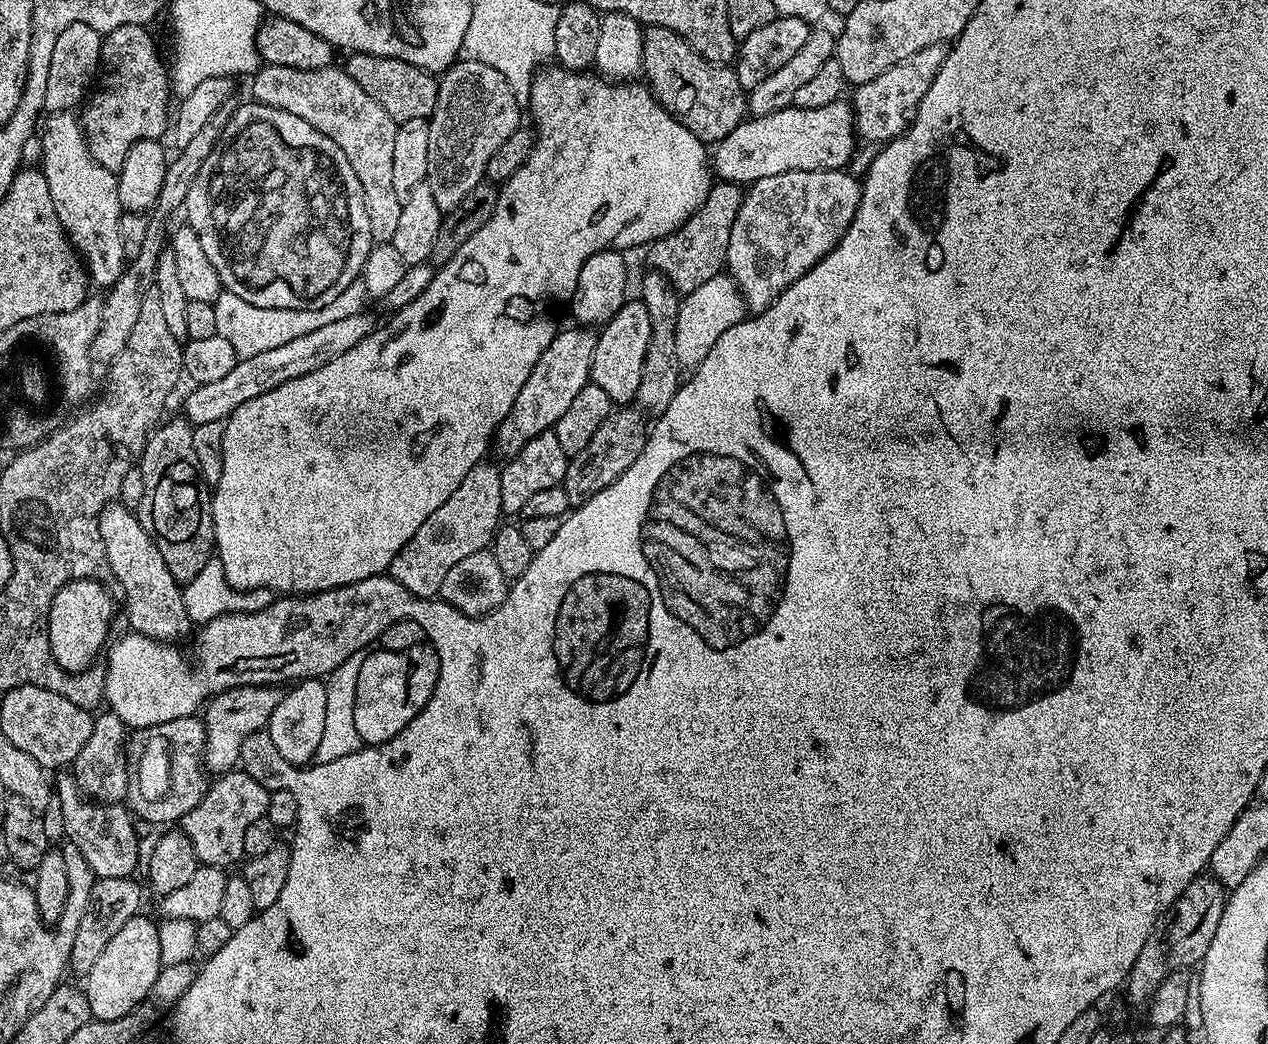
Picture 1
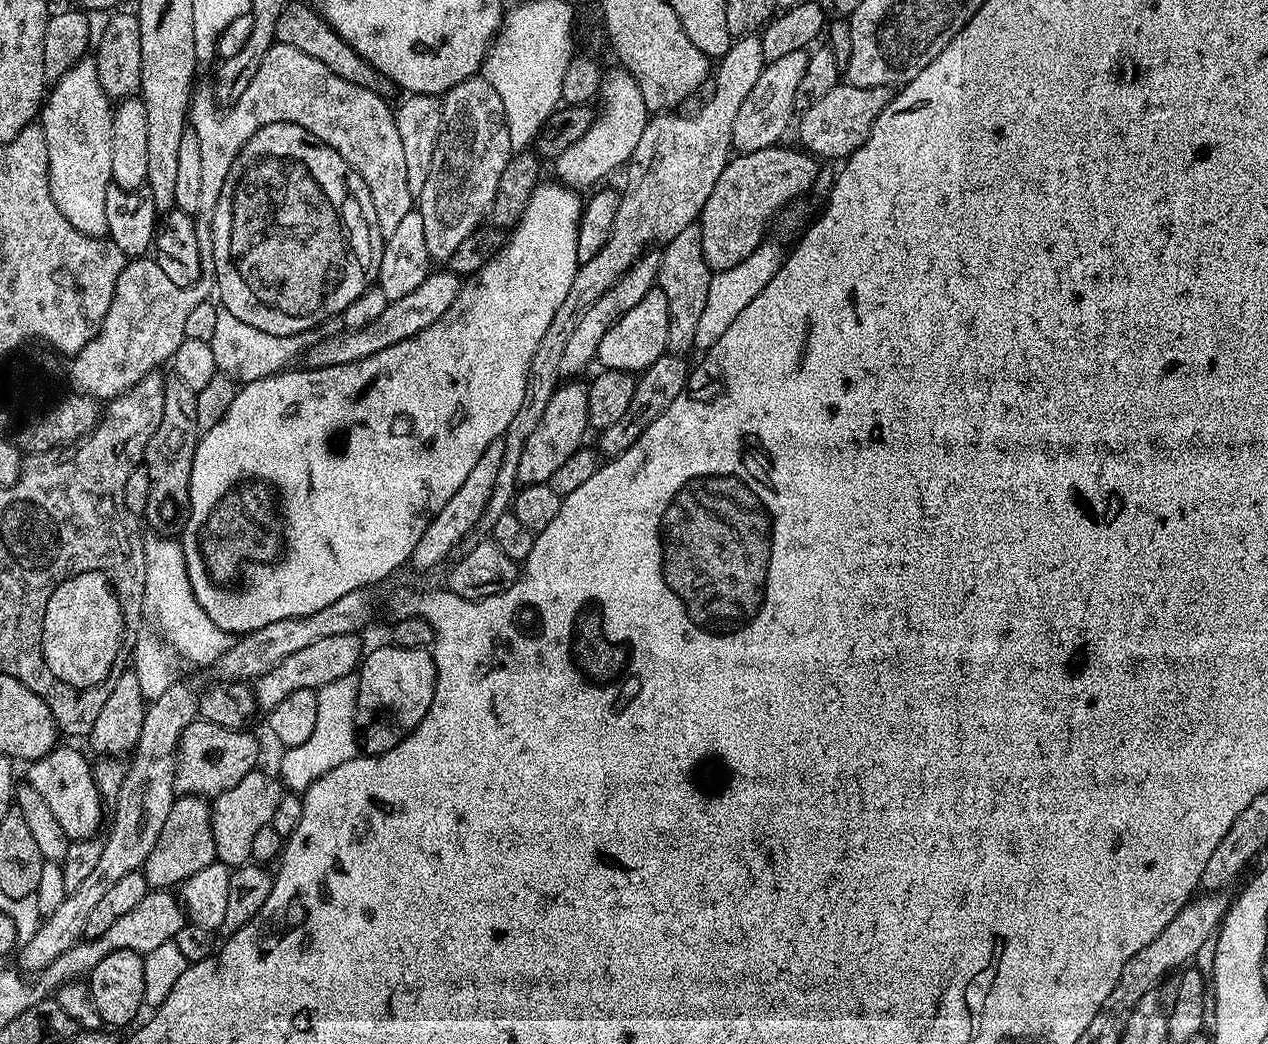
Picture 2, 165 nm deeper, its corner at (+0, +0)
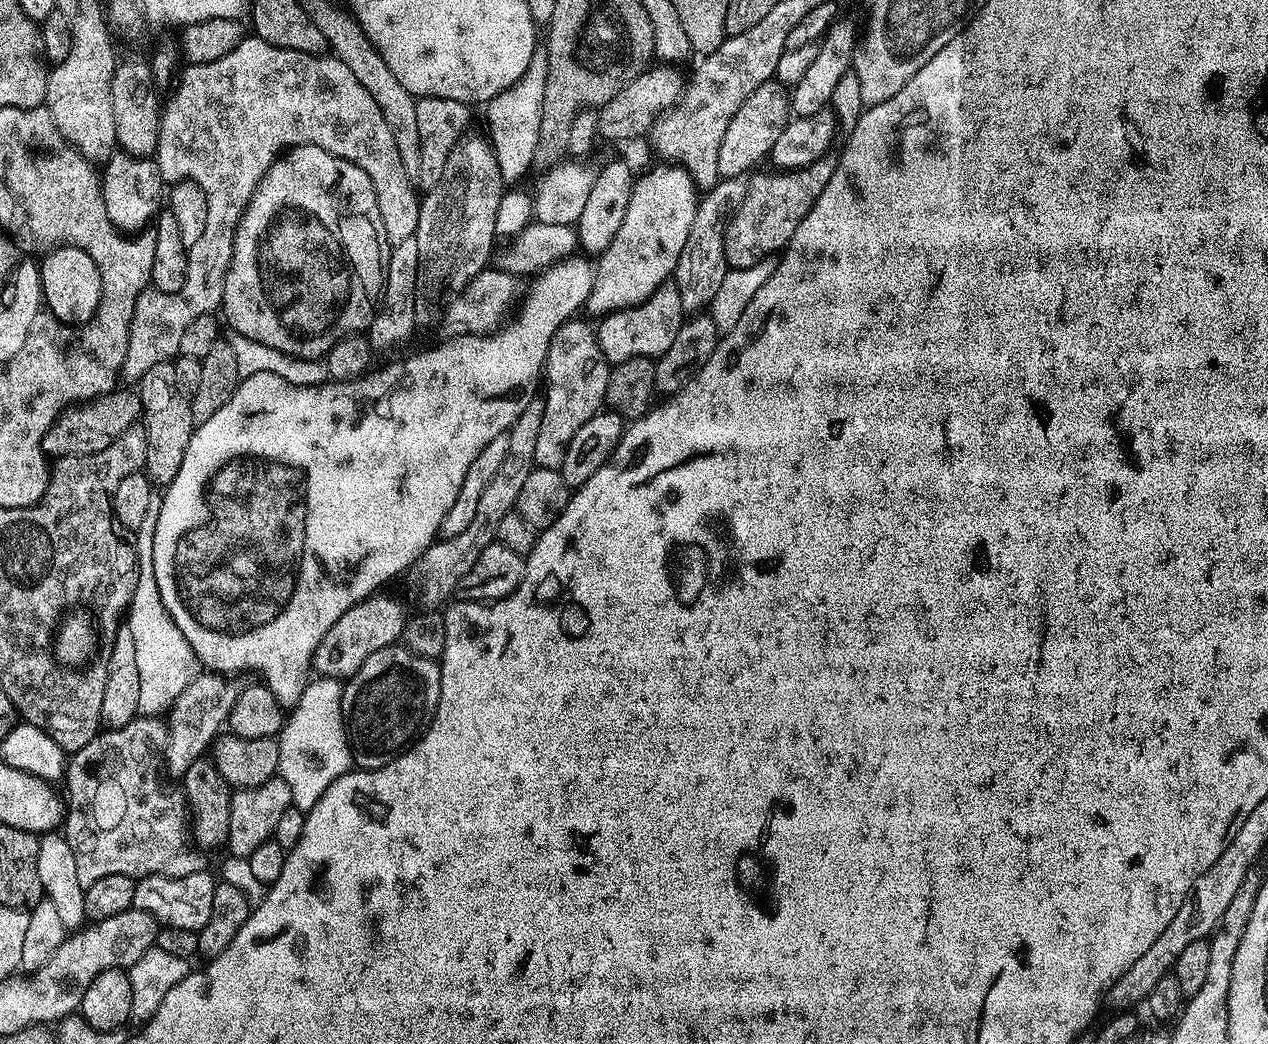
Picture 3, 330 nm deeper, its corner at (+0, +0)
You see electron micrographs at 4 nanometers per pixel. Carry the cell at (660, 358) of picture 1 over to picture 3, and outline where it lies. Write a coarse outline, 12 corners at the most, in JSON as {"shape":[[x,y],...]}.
{"shape":[[748,176],[699,197],[674,273],[685,313],[711,305],[728,273],[726,234]]}

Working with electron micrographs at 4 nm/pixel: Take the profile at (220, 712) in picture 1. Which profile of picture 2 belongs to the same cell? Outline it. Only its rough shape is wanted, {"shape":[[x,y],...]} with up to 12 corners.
{"shape":[[334,634],[254,681],[261,713],[298,690],[353,675],[360,638]]}

